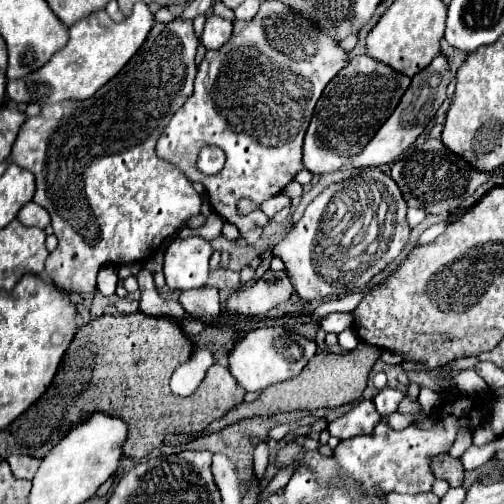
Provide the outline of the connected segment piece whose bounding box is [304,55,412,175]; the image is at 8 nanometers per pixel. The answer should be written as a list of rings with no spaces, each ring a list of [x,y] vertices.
[[[370,55],[350,59],[348,65],[326,85],[320,101],[316,103],[316,111],[304,139],[304,167],[312,175],[324,175],[338,171],[348,159],[358,155],[392,115],[410,81],[412,79],[404,73],[394,71]]]

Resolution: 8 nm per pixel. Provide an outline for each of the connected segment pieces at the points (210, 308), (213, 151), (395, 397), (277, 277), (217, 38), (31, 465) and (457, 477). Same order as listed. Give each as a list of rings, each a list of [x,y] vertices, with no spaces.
[[[202,287],[196,291],[184,291],[180,295],[180,305],[184,307],[186,313],[202,319],[208,327],[212,325],[210,321],[220,315],[220,303],[218,303],[218,291],[216,289]]]
[[[204,147],[196,159],[198,169],[206,169],[212,175],[224,167],[224,151],[220,147]]]
[[[384,387],[384,389],[374,397],[374,405],[376,405],[376,409],[378,409],[378,413],[380,413],[382,417],[388,417],[388,415],[392,415],[392,413],[398,409],[398,405],[400,405],[402,399],[404,399],[404,393],[402,393],[402,391]]]
[[[268,269],[256,285],[252,285],[250,289],[232,293],[230,299],[226,301],[226,309],[228,313],[234,313],[234,315],[260,317],[260,315],[266,315],[270,309],[278,307],[280,303],[286,303],[292,293],[294,289],[286,273]]]
[[[208,15],[206,25],[204,25],[204,33],[200,37],[200,43],[206,49],[220,49],[232,35],[232,21],[222,19],[218,15]]]
[[[12,455],[6,461],[8,461],[8,465],[12,469],[12,475],[16,479],[32,479],[38,465],[40,465],[40,459],[28,457],[28,455]]]
[[[448,453],[436,455],[432,459],[432,471],[434,471],[436,477],[446,479],[450,483],[450,487],[460,487],[462,485],[462,465],[460,465],[460,459],[450,457]]]

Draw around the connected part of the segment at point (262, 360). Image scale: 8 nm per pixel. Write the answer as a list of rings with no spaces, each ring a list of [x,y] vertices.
[[[262,327],[246,333],[240,343],[230,351],[228,369],[238,385],[246,391],[262,391],[268,385],[296,377],[304,363],[316,355],[316,343],[304,339],[290,339],[282,327]]]

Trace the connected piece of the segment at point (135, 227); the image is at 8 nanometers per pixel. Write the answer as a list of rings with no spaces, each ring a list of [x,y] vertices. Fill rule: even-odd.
[[[182,17],[170,21],[170,23],[154,23],[152,31],[148,33],[144,45],[138,49],[138,53],[126,63],[126,67],[114,77],[110,79],[102,89],[98,89],[98,93],[86,101],[78,101],[78,99],[70,99],[64,103],[56,103],[56,105],[44,105],[42,111],[36,117],[26,119],[26,123],[22,125],[18,139],[12,147],[12,161],[28,171],[34,173],[36,177],[36,195],[34,195],[34,203],[42,205],[50,217],[52,217],[52,227],[54,227],[54,235],[58,237],[58,247],[50,253],[48,261],[46,261],[46,275],[52,279],[52,283],[56,287],[60,287],[66,293],[80,293],[80,295],[92,295],[96,291],[96,275],[102,267],[106,265],[128,265],[128,263],[136,263],[136,261],[144,261],[148,259],[160,245],[164,239],[174,237],[186,223],[188,219],[200,215],[202,211],[202,199],[196,193],[196,189],[192,187],[192,181],[186,177],[186,173],[164,161],[162,157],[158,157],[156,153],[156,141],[160,137],[160,133],[164,131],[164,127],[168,125],[168,121],[172,119],[172,115],[186,103],[186,99],[192,95],[192,83],[196,77],[196,63],[194,63],[194,55],[196,55],[196,47],[198,47],[198,37],[194,33],[192,21],[184,21]]]

